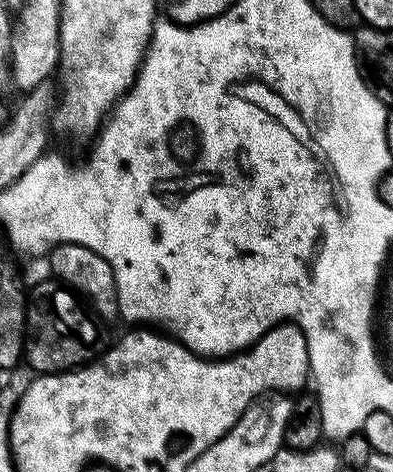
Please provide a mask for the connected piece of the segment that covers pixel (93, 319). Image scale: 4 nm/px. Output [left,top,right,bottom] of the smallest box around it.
[23,278,109,374]

